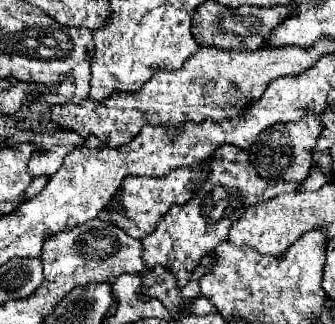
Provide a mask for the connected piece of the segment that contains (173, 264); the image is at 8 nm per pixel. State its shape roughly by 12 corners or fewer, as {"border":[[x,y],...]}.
{"border":[[224,144],[210,176],[142,240],[184,288],[248,206],[294,192]]}

